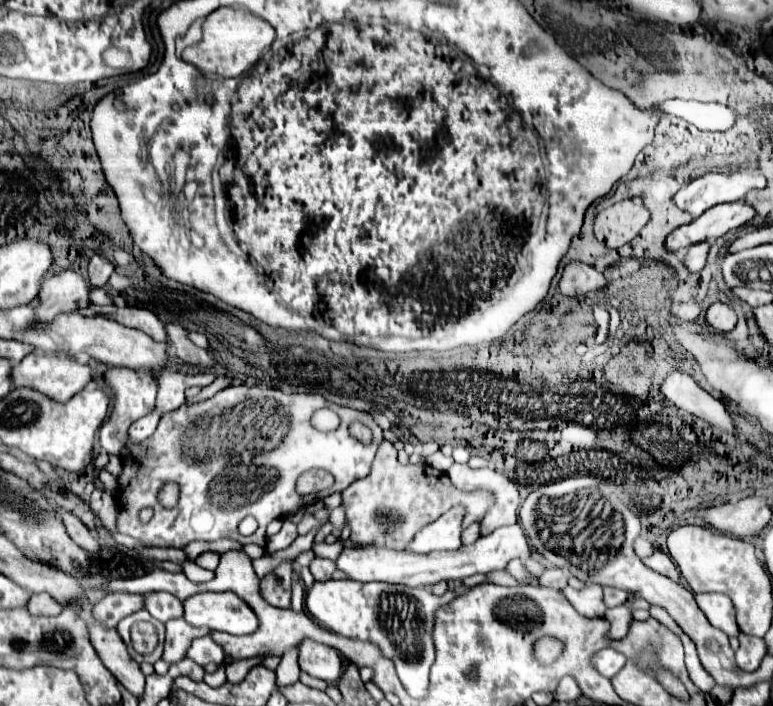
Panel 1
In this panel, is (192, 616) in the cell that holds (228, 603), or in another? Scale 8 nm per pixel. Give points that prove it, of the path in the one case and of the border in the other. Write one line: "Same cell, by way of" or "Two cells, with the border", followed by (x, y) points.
Same cell, by way of (206, 614)

